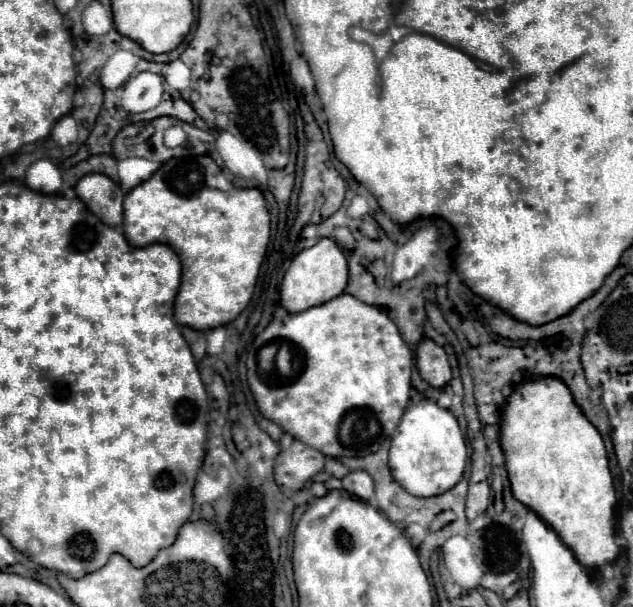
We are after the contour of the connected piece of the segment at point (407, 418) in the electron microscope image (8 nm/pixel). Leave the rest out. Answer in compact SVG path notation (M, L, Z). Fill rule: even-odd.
M432 399L420 401L408 409L392 437L388 466L392 477L416 497L432 497L450 491L464 473L468 449L456 417L448 409L440 409Z

